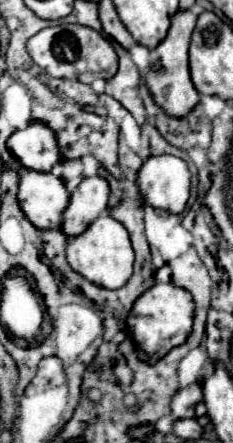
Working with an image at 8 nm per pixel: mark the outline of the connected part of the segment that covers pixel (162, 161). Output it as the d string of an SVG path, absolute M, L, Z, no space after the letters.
M173 155L149 157L137 173L137 189L143 205L179 215L185 211L189 201L189 167L183 159Z

